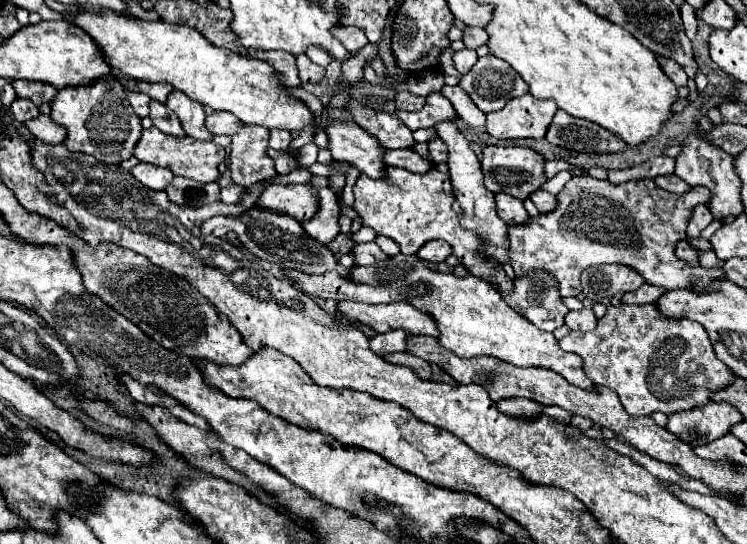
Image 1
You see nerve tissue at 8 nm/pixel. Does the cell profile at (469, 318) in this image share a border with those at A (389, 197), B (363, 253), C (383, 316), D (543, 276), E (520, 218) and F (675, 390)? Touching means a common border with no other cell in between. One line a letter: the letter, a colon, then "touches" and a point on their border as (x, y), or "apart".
A: touches (486, 281)
B: touches (372, 264)
C: touches (429, 314)
D: touches (523, 316)
E: apart
F: touches (583, 362)

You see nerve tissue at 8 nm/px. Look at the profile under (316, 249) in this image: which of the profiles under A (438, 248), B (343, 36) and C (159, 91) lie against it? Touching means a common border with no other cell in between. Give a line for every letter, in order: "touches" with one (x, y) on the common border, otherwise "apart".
A: apart
B: apart
C: apart

